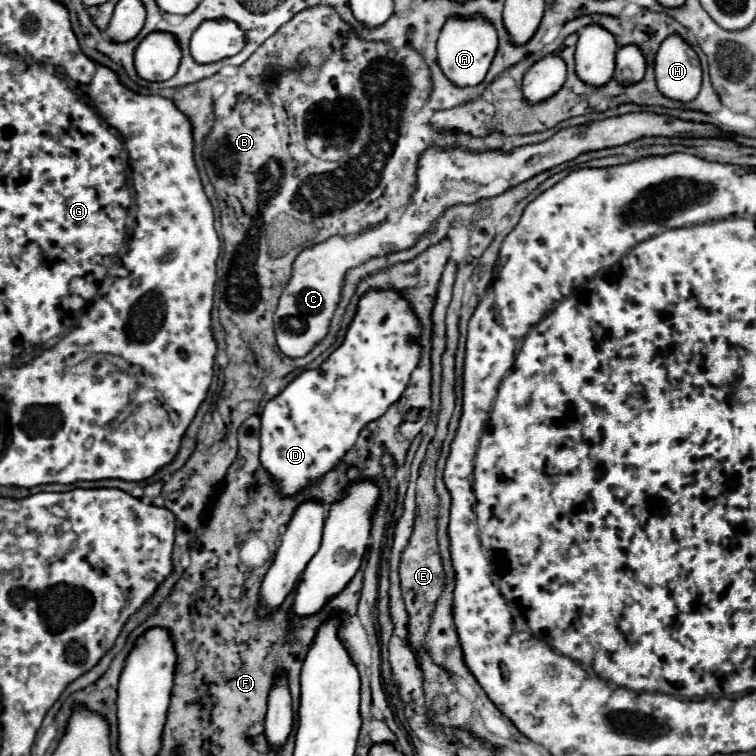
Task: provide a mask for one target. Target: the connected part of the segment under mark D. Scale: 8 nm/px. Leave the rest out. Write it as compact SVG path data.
M370 289L360 297L342 345L318 369L302 371L280 395L266 403L260 429L260 463L272 475L282 495L294 495L330 471L354 445L362 427L382 417L386 409L400 399L422 353L418 343L420 333L422 323L410 307L410 301L398 289Z

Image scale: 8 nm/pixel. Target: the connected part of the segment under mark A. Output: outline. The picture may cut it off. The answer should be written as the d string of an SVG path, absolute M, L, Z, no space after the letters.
M480 13L468 15L468 17L460 17L460 15L452 15L446 19L440 37L438 37L438 65L442 67L444 75L458 85L478 85L498 47L498 33L494 29L494 25Z

